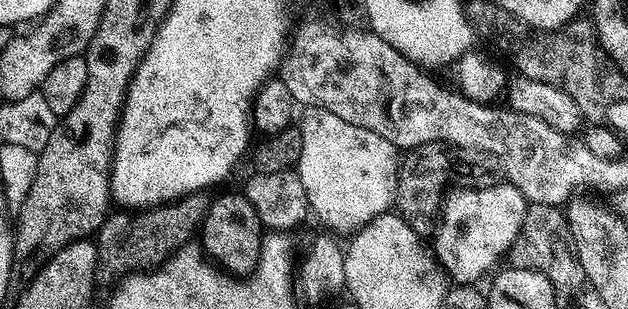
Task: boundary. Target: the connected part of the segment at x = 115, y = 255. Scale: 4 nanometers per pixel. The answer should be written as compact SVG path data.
M193 194L174 200L170 204L161 204L154 208L137 211L135 214L128 210L123 210L124 212L113 211L106 217L103 226L100 227L100 231L94 237L99 271L103 275L105 272L108 276L123 278L136 271L143 271L163 264L169 256L173 256L179 248L189 243L195 232L197 235L198 229L204 222L206 211L206 200L203 200L204 198L203 195Z

